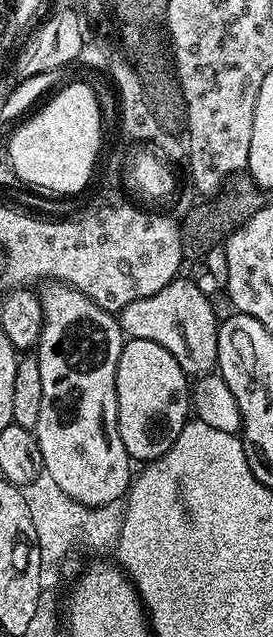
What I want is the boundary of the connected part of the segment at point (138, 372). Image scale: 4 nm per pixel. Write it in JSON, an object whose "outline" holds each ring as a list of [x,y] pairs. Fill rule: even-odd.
{"outline":[[[151,339],[126,340],[119,355],[115,379],[119,439],[134,462],[158,461],[179,439],[191,417],[191,381],[179,363],[159,343]]]}

